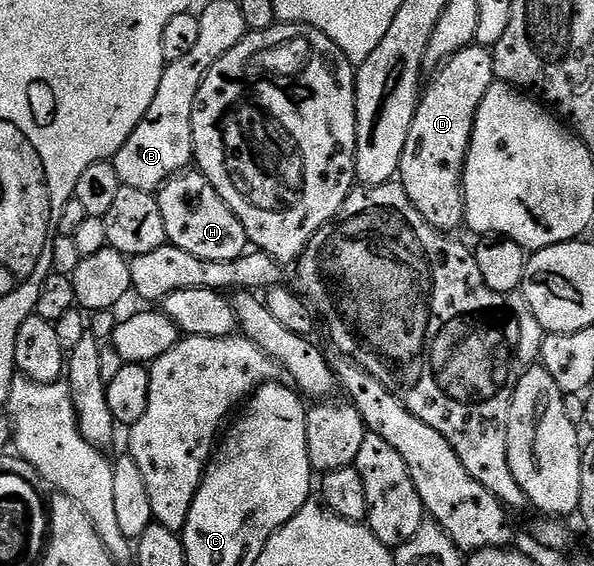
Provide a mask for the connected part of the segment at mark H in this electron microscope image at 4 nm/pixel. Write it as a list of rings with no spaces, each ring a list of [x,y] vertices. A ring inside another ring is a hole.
[[[189,168],[169,178],[160,187],[158,197],[168,242],[182,248],[182,252],[190,252],[198,260],[238,260],[249,253],[248,233],[242,228],[242,220],[199,169]]]

